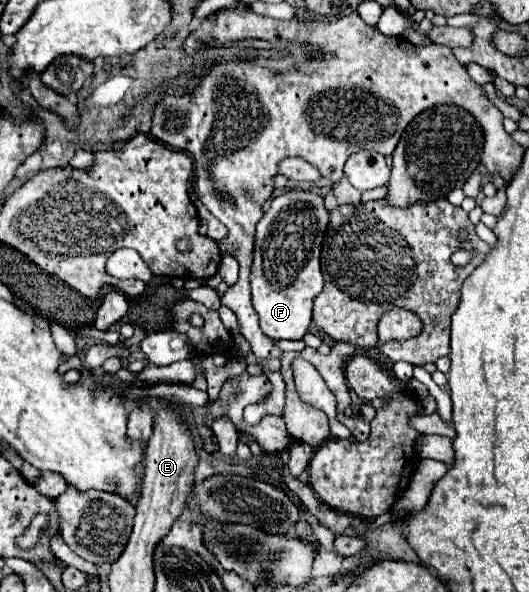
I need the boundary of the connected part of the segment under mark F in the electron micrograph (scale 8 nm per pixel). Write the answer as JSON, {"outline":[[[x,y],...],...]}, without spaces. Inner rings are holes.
{"outline":[[[290,189],[274,197],[270,209],[258,221],[250,287],[264,335],[272,339],[302,339],[306,335],[312,321],[312,301],[324,285],[320,249],[328,221],[324,197],[304,189]]]}

